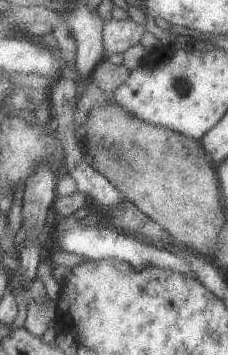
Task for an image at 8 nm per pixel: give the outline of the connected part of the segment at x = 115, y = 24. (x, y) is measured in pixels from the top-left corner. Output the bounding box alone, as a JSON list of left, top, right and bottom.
[104,19,147,59]

